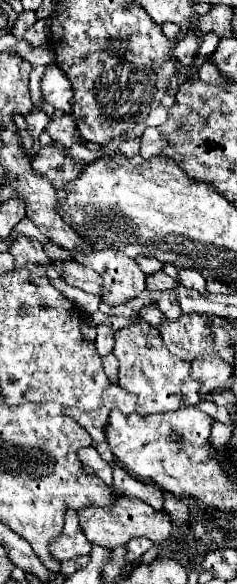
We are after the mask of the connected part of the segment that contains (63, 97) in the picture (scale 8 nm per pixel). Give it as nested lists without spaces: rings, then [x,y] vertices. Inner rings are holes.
[[[56,65],[46,67],[46,73],[42,77],[42,95],[56,109],[62,109],[64,113],[70,113],[74,93],[72,93],[70,81],[66,79],[66,75]]]

